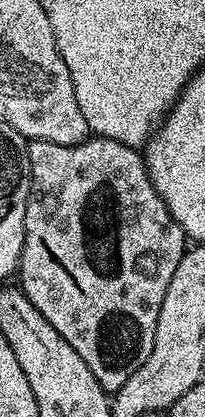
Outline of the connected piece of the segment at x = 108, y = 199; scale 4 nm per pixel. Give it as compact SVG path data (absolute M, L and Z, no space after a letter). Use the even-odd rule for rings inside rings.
M90 137L90 138L87 138L87 139L86 139L86 140L85 140L85 141L83 141L83 142L81 142L81 143L75 143L75 144L74 144L74 146L72 146L72 147L69 147L69 146L68 146L68 145L56 145L56 144L55 144L55 143L49 143L49 142L48 142L48 141L44 141L44 140L43 140L43 139L36 139L36 140L33 140L33 142L31 142L31 143L30 143L30 144L29 144L29 147L28 147L28 150L29 150L29 152L30 152L30 196L29 196L29 197L28 197L28 201L27 201L27 202L26 202L26 216L25 216L25 217L24 217L24 249L23 249L23 250L22 250L22 261L21 261L21 264L20 264L20 276L21 276L21 275L22 275L22 283L21 283L21 282L20 282L20 287L21 287L21 290L23 290L23 291L25 291L25 293L26 293L26 296L27 296L27 297L29 297L29 298L30 298L30 300L31 300L31 301L32 301L32 305L36 305L36 309L40 309L40 313L44 313L44 317L45 317L45 318L46 318L46 320L47 320L47 321L48 321L48 325L52 325L52 329L56 329L56 333L60 333L60 337L64 337L64 341L68 341L68 345L72 345L72 349L76 349L76 353L80 353L80 357L84 357L84 365L88 365L88 369L92 369L92 373L93 373L93 374L94 374L94 376L95 376L95 377L96 377L96 381L100 381L100 385L101 385L101 386L102 386L102 388L103 388L103 389L105 389L105 391L106 391L106 392L107 392L107 393L115 393L115 392L117 392L117 391L118 391L118 390L120 390L120 389L121 389L121 387L122 387L122 386L123 386L123 385L124 385L124 383L125 383L125 382L126 382L126 381L128 381L128 379L129 379L129 378L130 378L130 377L132 377L132 375L133 375L133 373L134 373L134 372L136 372L136 370L138 370L138 369L140 369L140 365L144 365L144 363L145 363L145 361L146 361L146 360L148 360L148 355L149 355L149 354L150 354L150 353L152 353L152 349L153 349L153 343L154 343L154 338L155 338L155 337L156 337L156 325L157 325L157 318L158 318L158 317L159 317L159 315L160 315L160 307L161 307L161 302L162 302L162 301L164 301L164 295L165 295L165 290L166 290L166 289L168 289L168 285L169 285L169 281L170 281L170 280L171 280L171 279L172 279L172 275L173 275L173 274L174 274L174 273L175 273L175 272L176 272L176 265L180 265L180 257L181 257L181 256L182 256L182 255L183 255L183 254L184 254L184 253L185 253L185 252L186 252L186 251L187 251L187 249L188 249L188 236L187 236L187 234L186 234L186 232L185 232L185 231L183 231L183 230L182 230L182 226L180 226L180 225L179 225L179 223L177 223L177 222L175 222L175 221L174 221L174 219L173 219L173 217L172 217L172 216L170 216L170 210L169 210L169 209L168 209L168 208L167 208L167 207L166 207L166 203L165 203L165 202L164 202L164 201L163 201L163 199L162 199L162 198L161 198L161 197L160 197L160 196L158 196L158 195L156 195L156 194L150 194L150 193L147 193L147 195L145 195L145 193L144 193L144 192L142 192L142 191L134 191L134 183L133 183L133 181L132 181L132 180L130 180L130 178L134 178L134 179L142 179L142 180L145 180L145 179L146 179L146 178L147 178L147 173L146 173L146 169L145 169L145 166L142 166L142 165L138 165L138 167L134 167L134 162L136 162L136 161L137 161L137 159L138 159L138 162L139 162L139 159L140 159L140 155L139 155L139 152L138 152L138 151L137 151L137 150L135 150L135 148L133 148L133 147L125 147L125 146L124 146L124 144L122 144L122 143L121 143L121 142L120 142L120 141L116 141L116 140L115 140L115 139L104 139L104 138L101 138L101 137ZM122 197L128 197L128 198L129 198L129 199L131 199L131 200L132 200L132 201L134 201L134 202L135 202L135 205L134 205L134 206L132 206L132 208L131 208L131 209L129 209L129 210L128 210L128 214L126 214L126 213L123 213L123 211L124 211L124 210L125 210L125 202L124 202L124 201L123 201L123 198L122 198Z

